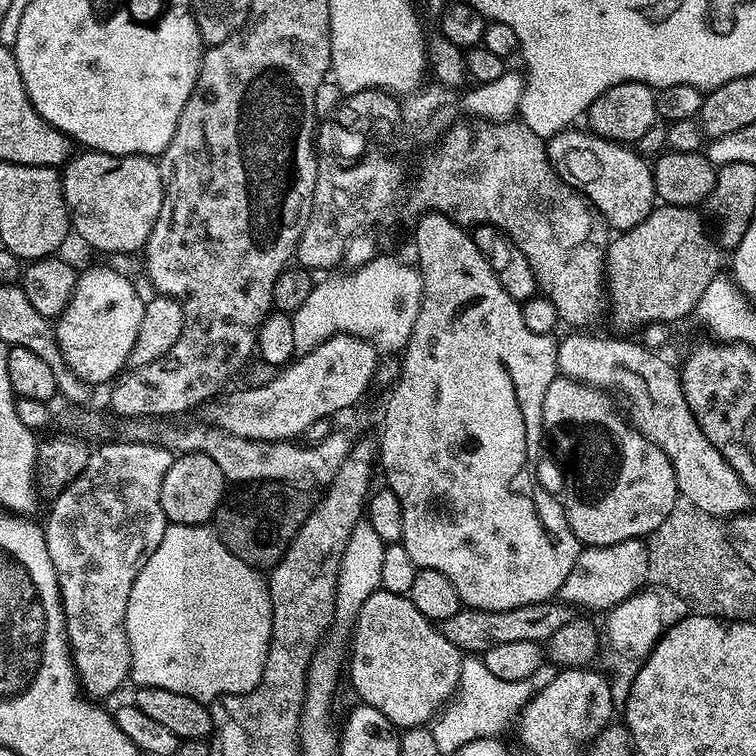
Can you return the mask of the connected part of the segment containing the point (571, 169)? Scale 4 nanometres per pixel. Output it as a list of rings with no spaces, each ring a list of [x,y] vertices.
[[[566,128],[547,141],[549,165],[564,164],[572,187],[588,197],[588,201],[604,215],[613,229],[638,226],[638,222],[650,215],[657,199],[652,164],[631,147],[581,128]]]

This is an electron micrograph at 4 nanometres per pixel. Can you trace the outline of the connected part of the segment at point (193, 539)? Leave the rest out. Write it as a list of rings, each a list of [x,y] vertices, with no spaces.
[[[168,524],[164,530],[164,537],[158,546],[158,550],[154,550],[154,554],[150,554],[150,558],[146,562],[146,566],[142,566],[142,570],[138,574],[138,578],[134,578],[132,589],[130,590],[130,602],[126,606],[126,634],[130,642],[130,654],[132,655],[132,670],[130,673],[130,680],[133,685],[145,688],[146,686],[162,686],[162,690],[175,690],[177,694],[186,694],[195,700],[203,700],[211,702],[213,700],[221,699],[225,696],[244,696],[248,692],[253,692],[258,686],[258,682],[262,678],[262,670],[266,666],[266,654],[268,647],[272,641],[272,603],[268,597],[268,585],[265,577],[261,575],[257,569],[250,567],[246,562],[242,562],[242,558],[238,558],[230,549],[220,541],[220,533],[213,530],[211,527],[202,524]]]

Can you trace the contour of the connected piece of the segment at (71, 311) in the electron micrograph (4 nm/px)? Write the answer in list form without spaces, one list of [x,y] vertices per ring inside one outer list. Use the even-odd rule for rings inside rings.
[[[88,268],[77,275],[76,290],[64,313],[55,321],[54,327],[66,362],[85,384],[107,385],[125,371],[128,355],[130,350],[134,350],[134,342],[138,338],[138,326],[142,322],[145,303],[145,297],[142,298],[136,293],[135,286],[110,268]]]

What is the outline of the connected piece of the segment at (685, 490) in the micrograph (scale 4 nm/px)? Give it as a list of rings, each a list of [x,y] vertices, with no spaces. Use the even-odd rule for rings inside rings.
[[[592,334],[568,335],[572,336],[564,341],[561,339],[556,350],[559,375],[597,390],[613,388],[624,403],[623,411],[632,427],[670,458],[676,471],[679,495],[688,499],[697,513],[705,517],[729,518],[747,513],[753,507],[753,493],[748,491],[730,462],[718,454],[714,442],[706,438],[686,402],[679,371],[675,367],[672,369],[660,357],[659,351],[632,340],[603,340],[600,336],[588,336]]]

